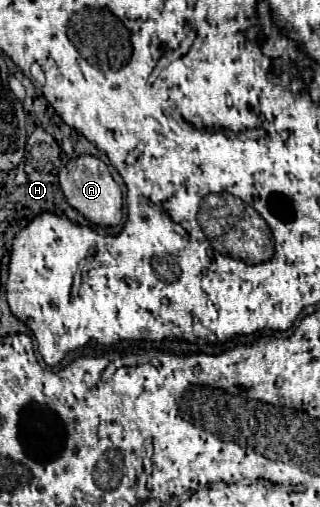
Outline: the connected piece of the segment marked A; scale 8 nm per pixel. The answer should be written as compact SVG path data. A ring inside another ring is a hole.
M79 155L71 159L61 171L59 171L59 183L61 189L77 211L81 211L91 223L95 225L117 225L121 221L121 207L123 207L123 193L121 187L115 183L109 167L103 159L95 155Z

